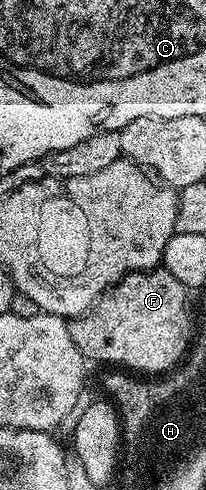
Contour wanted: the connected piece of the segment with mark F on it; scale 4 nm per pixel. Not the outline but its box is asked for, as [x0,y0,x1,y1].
[69,269,188,373]

